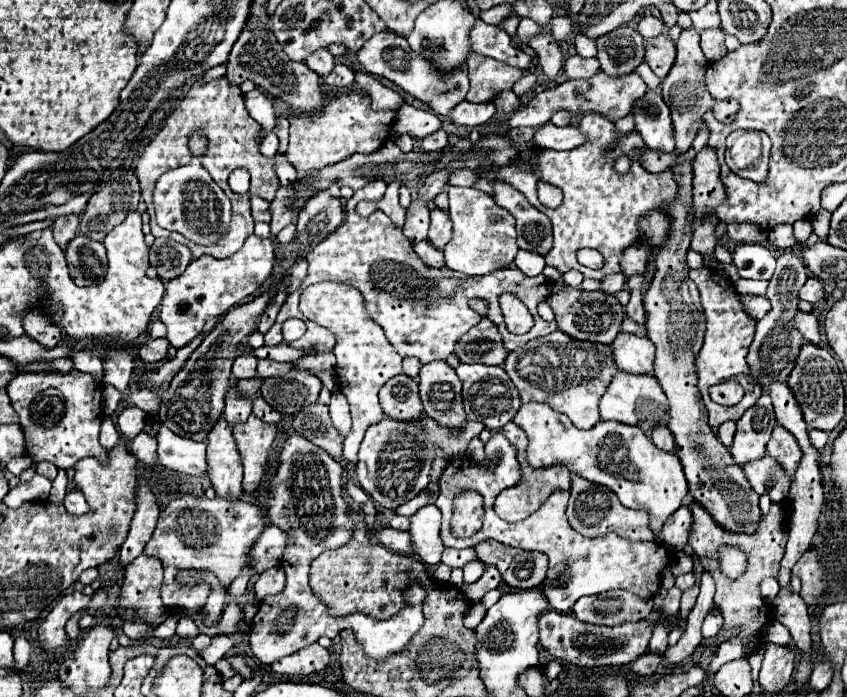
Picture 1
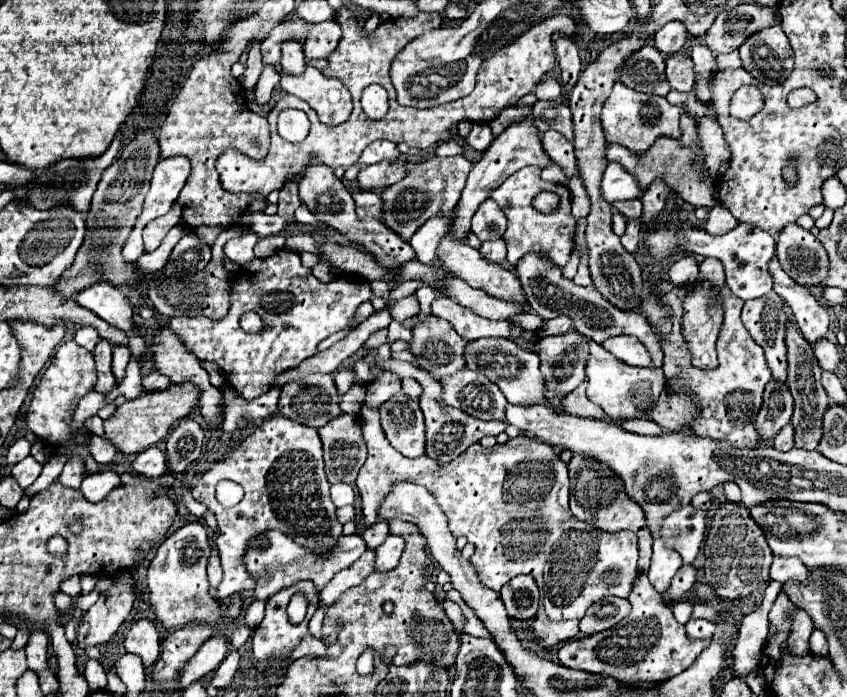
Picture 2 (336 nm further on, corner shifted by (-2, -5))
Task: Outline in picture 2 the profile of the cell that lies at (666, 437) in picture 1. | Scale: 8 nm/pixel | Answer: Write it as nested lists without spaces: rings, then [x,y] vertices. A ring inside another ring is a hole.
[[[638,418],[638,420],[620,420],[618,424],[626,432],[632,432],[632,434],[642,434],[642,436],[660,436],[662,434],[662,428],[656,422],[644,420],[644,418]]]

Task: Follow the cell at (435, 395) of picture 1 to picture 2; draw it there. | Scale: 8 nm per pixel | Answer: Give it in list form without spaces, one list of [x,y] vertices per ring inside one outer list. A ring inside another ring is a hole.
[[[384,360],[378,364],[380,370],[392,370],[394,374],[398,376],[412,376],[412,378],[418,378],[418,382],[422,384],[424,392],[420,396],[420,410],[424,412],[424,420],[426,420],[426,456],[428,458],[434,458],[438,462],[452,462],[454,458],[458,458],[470,444],[474,442],[480,442],[480,438],[484,436],[498,436],[500,432],[506,430],[506,422],[498,422],[498,420],[490,420],[490,422],[484,422],[484,420],[478,420],[478,418],[472,418],[468,416],[466,412],[462,410],[456,410],[456,408],[442,408],[438,402],[436,402],[436,396],[440,396],[442,392],[442,386],[438,380],[434,380],[430,376],[430,372],[426,370],[420,370],[418,366],[410,364],[410,362],[398,362],[398,360]]]

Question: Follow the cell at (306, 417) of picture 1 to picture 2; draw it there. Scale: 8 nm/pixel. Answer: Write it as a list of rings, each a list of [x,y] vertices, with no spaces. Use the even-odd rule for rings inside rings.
[[[342,414],[318,430],[324,444],[324,470],[330,484],[354,484],[364,460],[366,444],[358,416]]]

